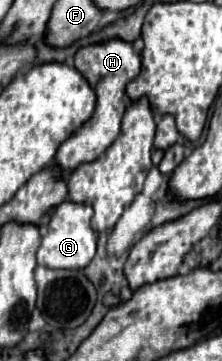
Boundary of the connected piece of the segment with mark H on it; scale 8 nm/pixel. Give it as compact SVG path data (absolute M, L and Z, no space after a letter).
M108 39L102 43L80 47L74 55L74 61L76 61L76 69L88 79L88 83L96 91L98 99L96 99L96 109L94 109L92 117L60 145L60 149L54 157L54 163L60 165L66 173L76 169L80 163L88 163L88 161L94 161L96 157L100 157L112 145L112 141L118 137L122 115L126 109L122 103L124 89L126 89L126 83L132 81L140 73L142 57L134 49L132 43L128 43L124 39Z

